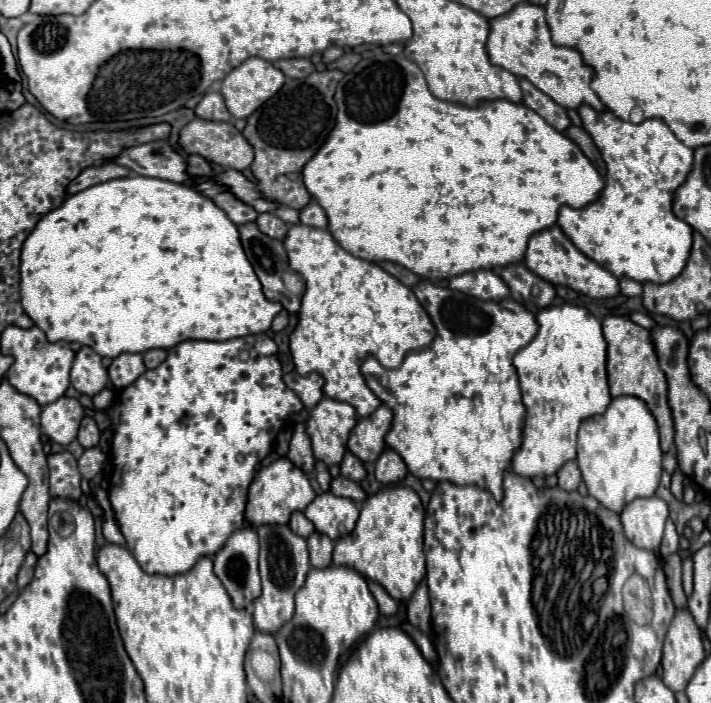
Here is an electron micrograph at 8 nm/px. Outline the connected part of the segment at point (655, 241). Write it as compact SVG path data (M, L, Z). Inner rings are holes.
M580 105L580 107L578 107L578 115L580 115L580 119L582 119L584 129L592 135L592 139L594 139L594 143L596 143L596 147L598 147L598 151L600 151L600 155L602 155L602 159L604 159L604 163L606 163L606 185L604 185L604 189L600 191L598 199L592 201L592 203L588 203L586 207L582 207L582 209L570 209L570 207L560 209L556 223L560 225L560 229L564 229L564 233L570 237L570 241L572 241L588 259L596 261L598 265L602 265L604 269L608 269L610 273L614 273L618 279L628 277L628 279L634 279L634 281L638 281L638 283L644 283L644 281L656 281L656 283L672 281L672 277L676 277L676 273L680 273L680 269L684 269L684 257L688 257L688 245L692 245L692 227L690 227L686 221L676 219L676 215L672 213L672 193L676 191L676 185L680 185L680 181L684 181L684 177L688 175L688 169L692 169L692 153L694 153L694 151L688 149L682 141L678 141L678 139L674 137L674 133L668 129L668 125L664 125L664 121L660 121L660 119L644 119L642 123L634 125L634 123L630 123L630 121L618 119L618 117L616 117L614 113L610 113L610 111L596 111L596 109L592 109L590 105Z

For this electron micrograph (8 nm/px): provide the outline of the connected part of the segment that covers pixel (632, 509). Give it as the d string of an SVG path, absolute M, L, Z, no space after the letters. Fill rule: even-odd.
M656 495L648 499L634 499L622 509L620 519L626 537L636 547L656 551L662 541L664 523L668 519L668 505Z

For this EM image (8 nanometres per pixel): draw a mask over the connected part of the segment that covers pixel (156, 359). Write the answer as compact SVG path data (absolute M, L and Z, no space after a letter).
M150 349L144 353L144 365L148 369L156 369L156 365L160 365L166 359L168 351L166 349Z

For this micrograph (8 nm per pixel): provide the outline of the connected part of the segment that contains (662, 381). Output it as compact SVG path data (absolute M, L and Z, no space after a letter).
M608 315L602 319L602 331L604 339L608 343L608 385L612 397L620 395L634 395L640 397L648 409L652 411L658 429L660 429L660 447L662 451L668 451L674 443L674 419L672 411L668 407L668 385L664 371L658 365L656 349L652 343L652 333L640 325L636 325L626 315Z

